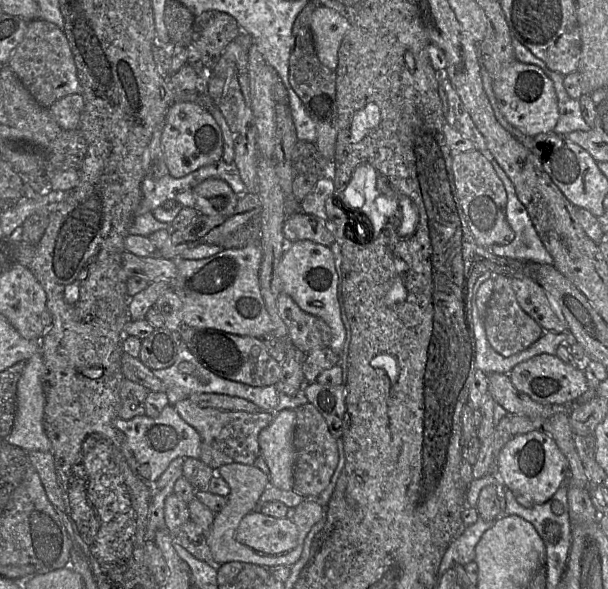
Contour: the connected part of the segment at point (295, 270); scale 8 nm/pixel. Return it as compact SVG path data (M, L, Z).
M312 241L286 243L286 249L278 264L280 289L289 295L301 310L324 320L332 331L330 347L339 356L349 330L348 320L338 300L340 276L334 264L331 249Z

